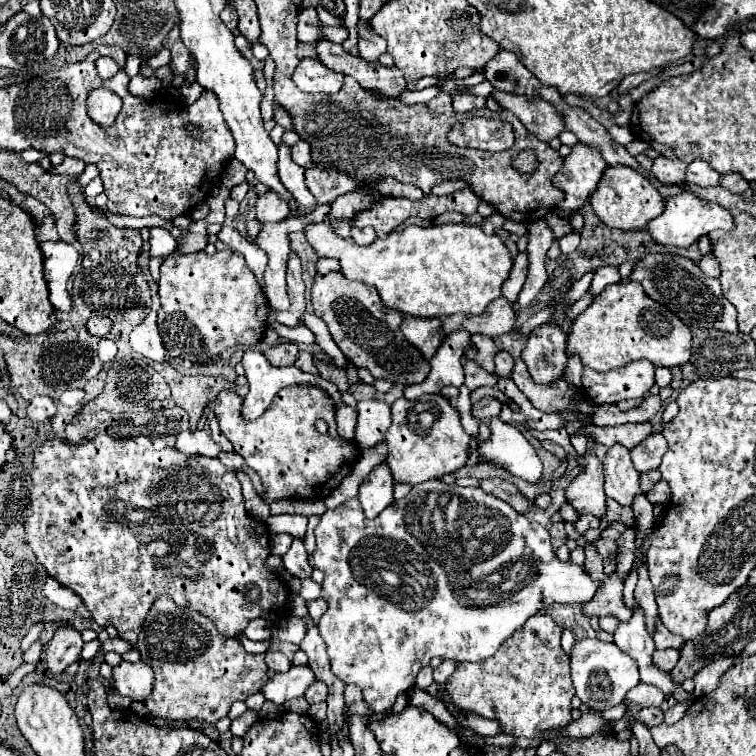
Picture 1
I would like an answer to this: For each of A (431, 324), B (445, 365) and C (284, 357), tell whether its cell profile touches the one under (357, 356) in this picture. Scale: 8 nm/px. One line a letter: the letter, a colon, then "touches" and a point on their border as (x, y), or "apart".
A: touches (410, 342)
B: touches (424, 379)
C: apart

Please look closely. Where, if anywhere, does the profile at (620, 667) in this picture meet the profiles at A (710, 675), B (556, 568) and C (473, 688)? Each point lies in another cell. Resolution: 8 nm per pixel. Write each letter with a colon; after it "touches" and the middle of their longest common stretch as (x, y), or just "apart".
A: apart
B: apart
C: touches (570, 675)

